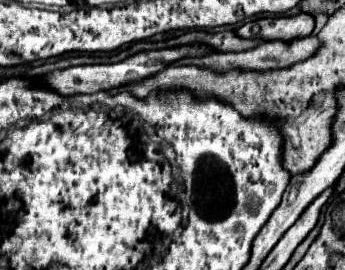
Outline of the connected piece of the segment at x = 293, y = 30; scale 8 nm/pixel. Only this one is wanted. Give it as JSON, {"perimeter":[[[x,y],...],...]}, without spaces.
{"perimeter":[[[290,16],[290,18],[280,18],[280,20],[268,20],[268,18],[258,18],[250,20],[242,26],[238,26],[236,36],[240,38],[260,38],[260,40],[282,40],[282,42],[292,42],[296,38],[306,38],[312,32],[312,16]]]}

